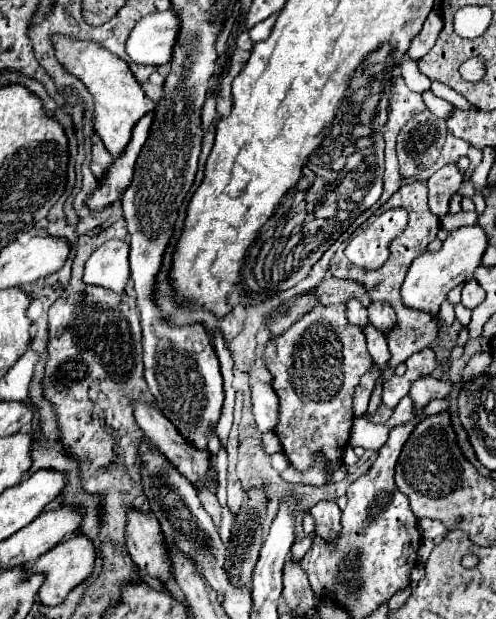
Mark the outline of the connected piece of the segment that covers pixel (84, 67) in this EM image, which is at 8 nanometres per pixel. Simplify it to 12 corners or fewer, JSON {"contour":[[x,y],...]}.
{"contour":[[53,35],[59,65],[93,97],[113,157],[155,103],[99,43]]}

